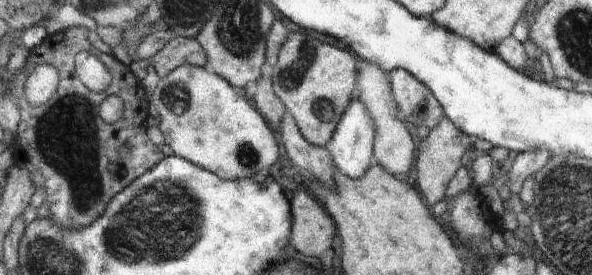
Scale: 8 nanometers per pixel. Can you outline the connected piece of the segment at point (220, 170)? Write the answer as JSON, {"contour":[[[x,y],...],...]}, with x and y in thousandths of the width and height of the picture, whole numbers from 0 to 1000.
{"contour":[[[316,233],[297,244],[282,280],[269,291],[252,382],[265,389],[269,418],[262,447],[272,473],[279,520],[292,542],[294,560],[360,625],[373,651],[394,658],[426,647],[431,629],[438,629],[448,607],[458,607],[471,578],[465,498],[458,484],[458,462],[454,455],[448,462],[448,440],[438,418],[439,404],[424,389],[417,375],[417,356],[400,338],[385,291],[348,244]]]}

